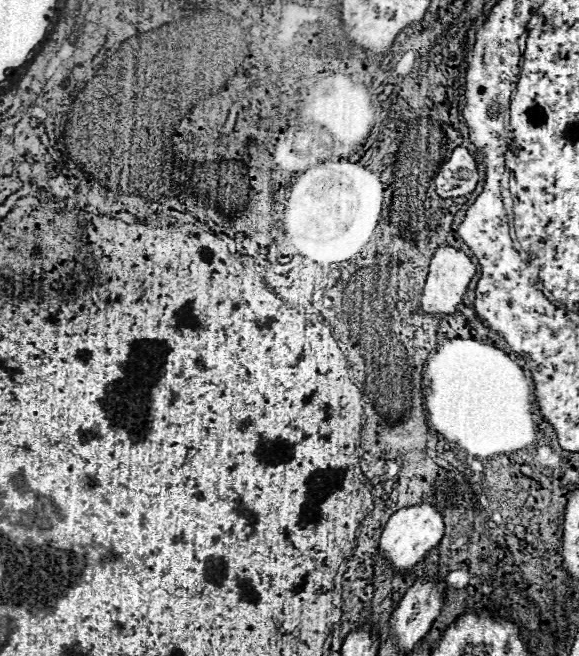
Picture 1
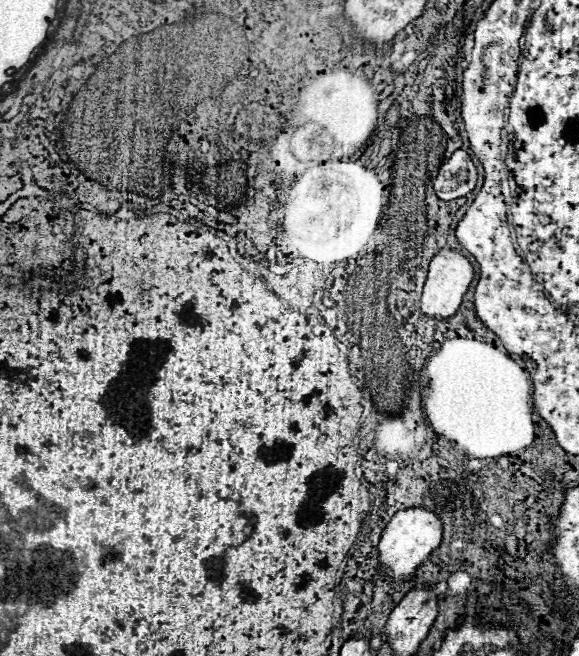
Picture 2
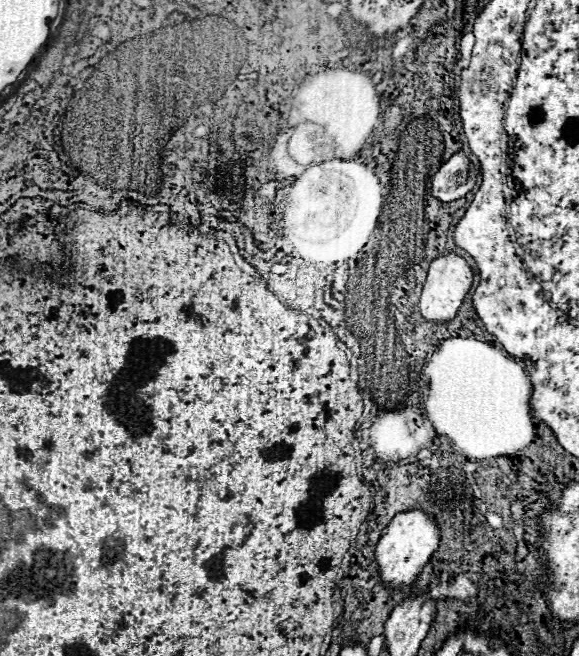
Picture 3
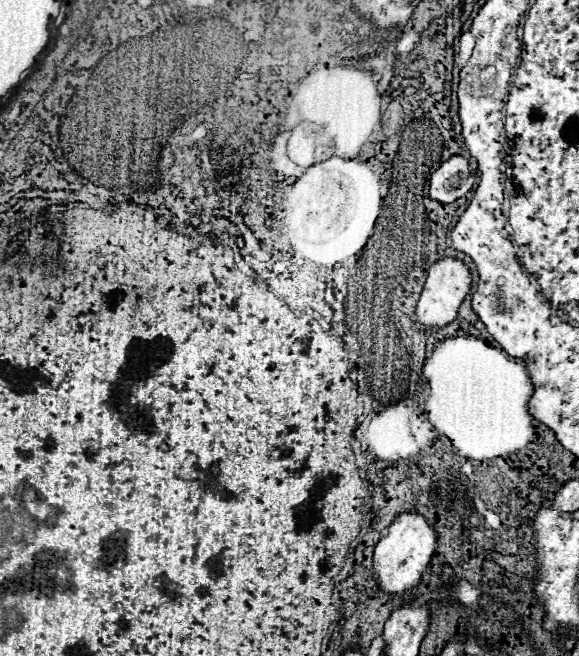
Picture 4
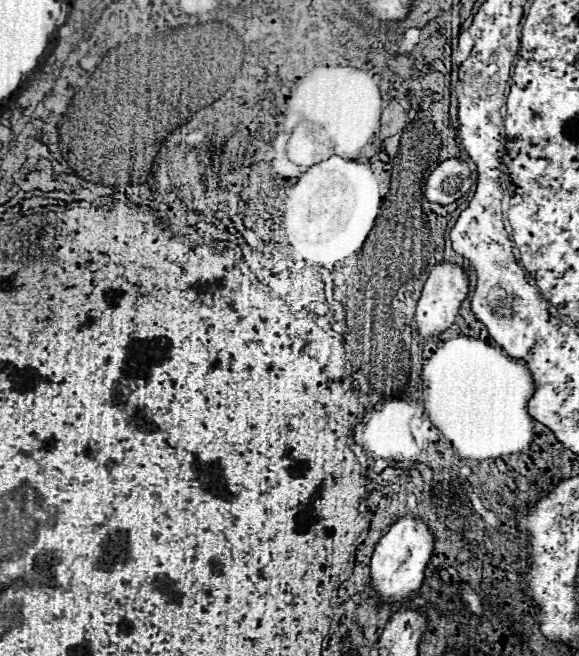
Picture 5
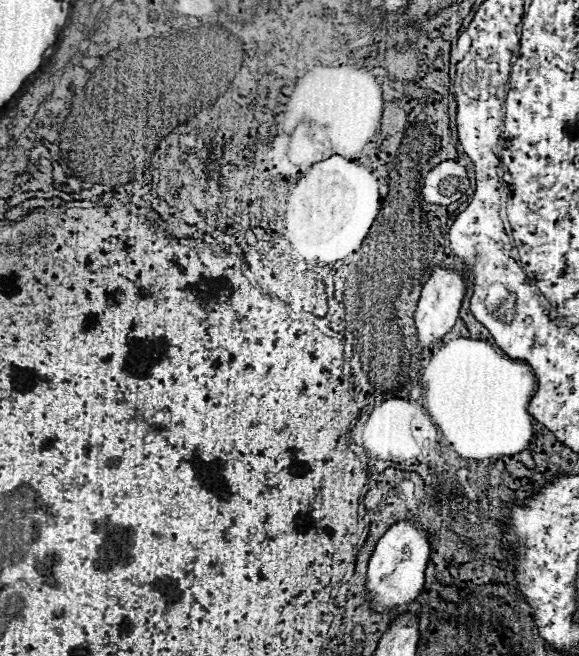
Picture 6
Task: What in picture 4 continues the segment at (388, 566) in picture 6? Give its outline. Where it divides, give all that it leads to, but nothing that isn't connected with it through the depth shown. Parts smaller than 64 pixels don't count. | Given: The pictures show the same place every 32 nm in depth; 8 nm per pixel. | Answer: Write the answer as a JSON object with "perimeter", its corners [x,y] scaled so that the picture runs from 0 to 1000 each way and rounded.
{"perimeter":[[[687,784],[646,838],[646,875],[653,881],[653,893],[670,905],[698,905],[701,899],[718,896],[725,890],[732,866],[739,863],[753,838],[753,826],[753,808],[746,799],[739,799],[739,793],[729,784]]]}

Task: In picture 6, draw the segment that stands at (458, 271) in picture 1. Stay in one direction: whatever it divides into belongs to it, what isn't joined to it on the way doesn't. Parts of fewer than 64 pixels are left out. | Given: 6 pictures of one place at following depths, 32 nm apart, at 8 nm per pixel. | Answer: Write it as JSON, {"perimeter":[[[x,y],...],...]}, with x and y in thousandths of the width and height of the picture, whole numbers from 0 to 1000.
{"perimeter":[[[753,405],[746,412],[739,430],[732,433],[732,442],[729,442],[729,451],[722,457],[718,479],[715,479],[718,500],[722,500],[722,518],[725,518],[729,530],[739,530],[743,524],[760,521],[763,512],[784,497],[801,448],[805,448],[805,427],[794,415],[788,415],[774,405]]]}

